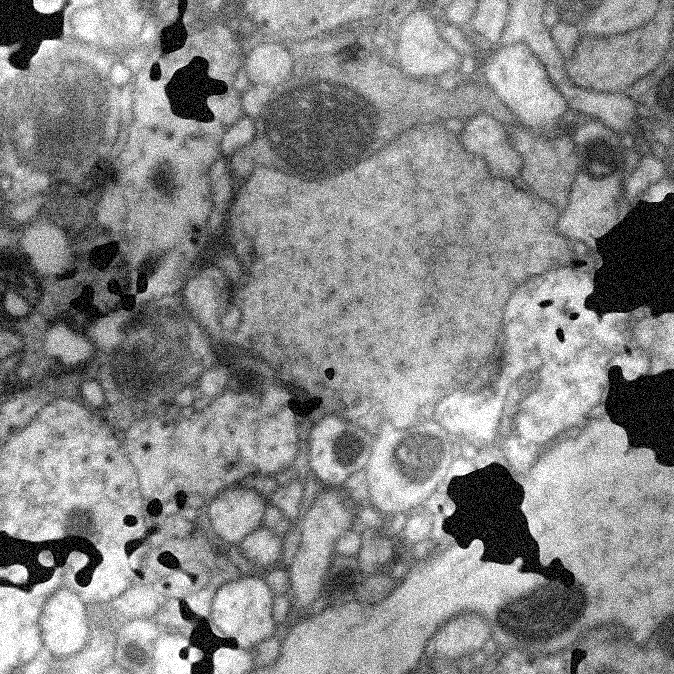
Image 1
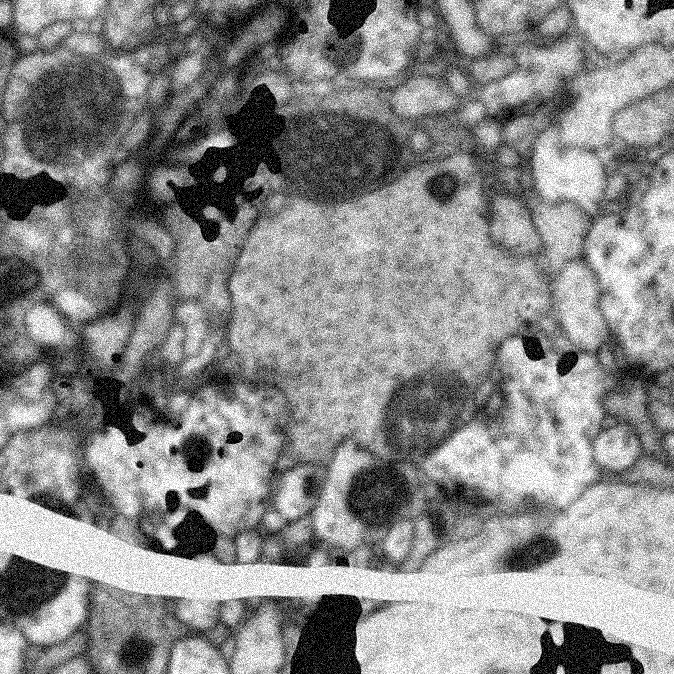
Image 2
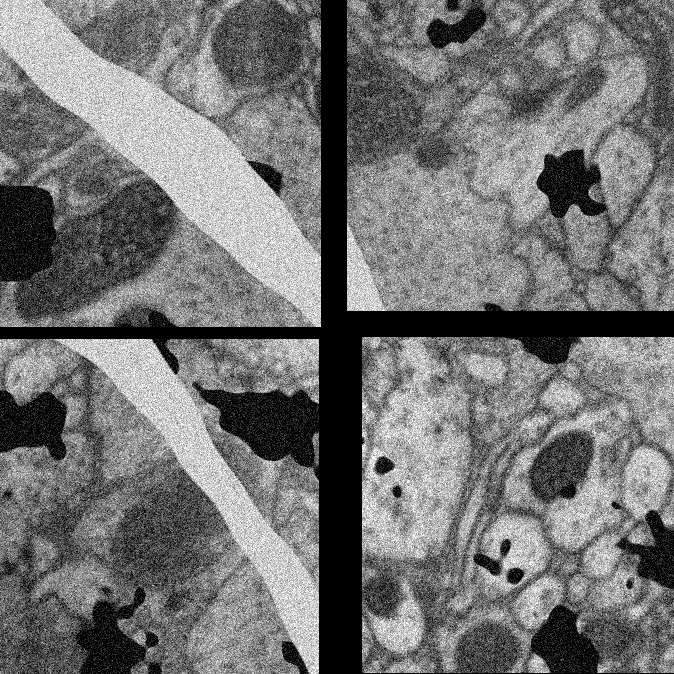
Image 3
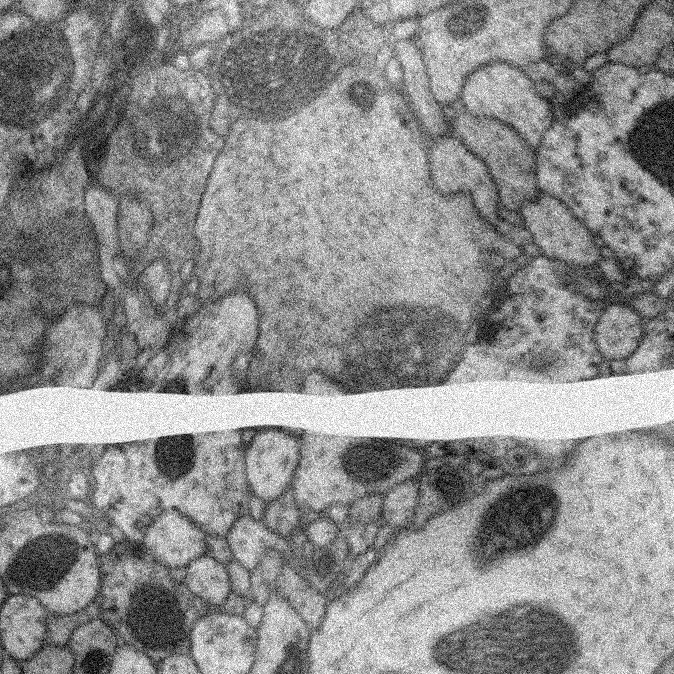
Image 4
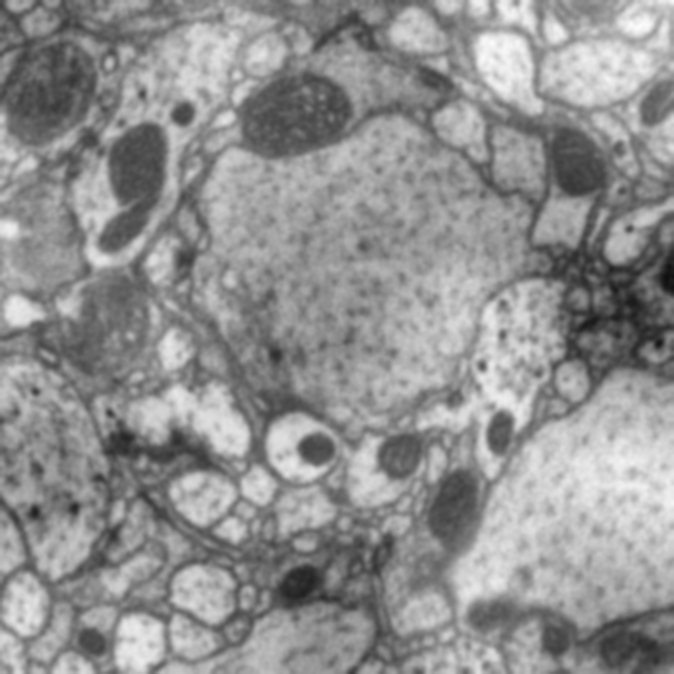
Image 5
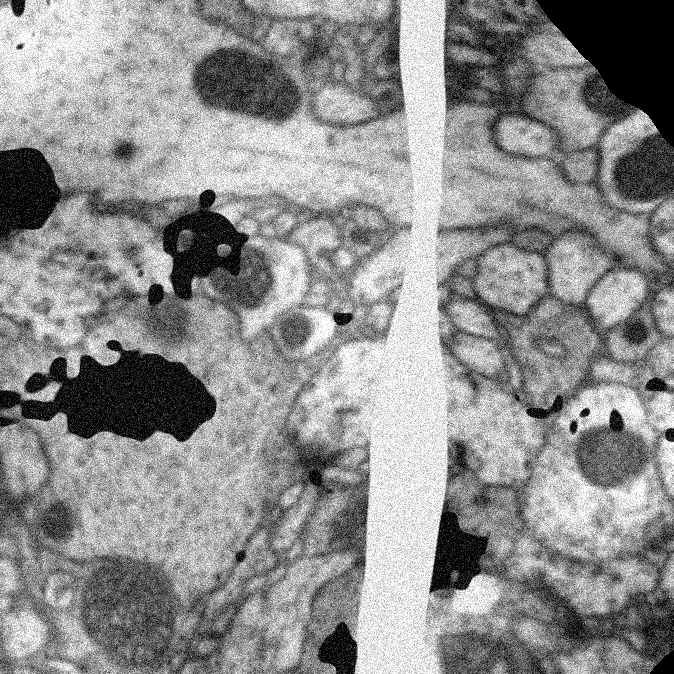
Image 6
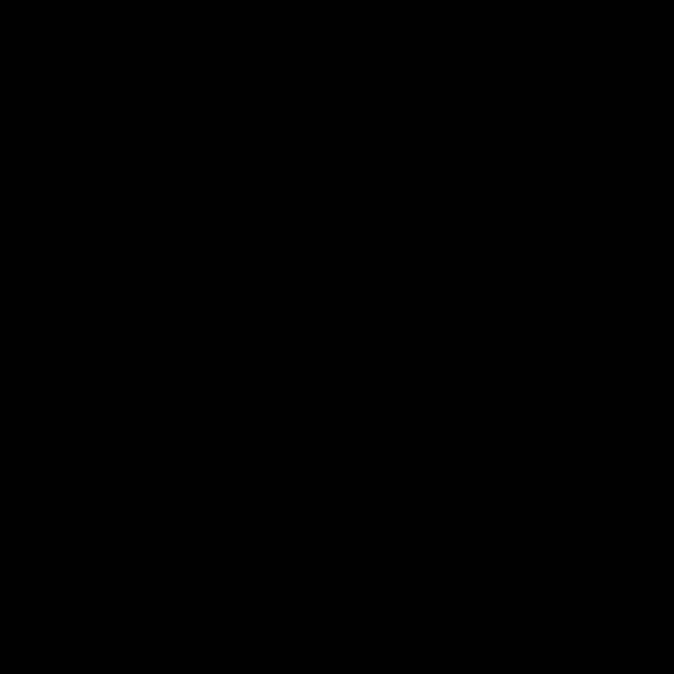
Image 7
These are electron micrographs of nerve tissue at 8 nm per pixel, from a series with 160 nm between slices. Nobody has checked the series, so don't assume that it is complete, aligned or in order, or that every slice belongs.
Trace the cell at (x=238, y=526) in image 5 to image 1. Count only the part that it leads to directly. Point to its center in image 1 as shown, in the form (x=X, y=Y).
(x=262, y=547)

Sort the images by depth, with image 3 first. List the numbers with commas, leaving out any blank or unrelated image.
3, 4, 2, 6, 1, 5

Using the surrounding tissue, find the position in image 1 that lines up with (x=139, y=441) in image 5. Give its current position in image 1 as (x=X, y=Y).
(x=182, y=467)

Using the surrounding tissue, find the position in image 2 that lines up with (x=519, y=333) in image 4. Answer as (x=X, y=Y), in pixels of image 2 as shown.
(x=524, y=419)

